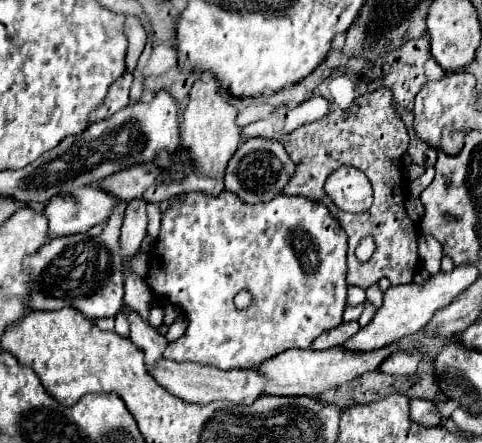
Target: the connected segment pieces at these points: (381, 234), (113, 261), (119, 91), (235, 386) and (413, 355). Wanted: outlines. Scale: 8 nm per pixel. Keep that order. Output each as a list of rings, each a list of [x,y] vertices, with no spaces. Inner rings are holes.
[[[377,88],[375,92],[357,96],[351,108],[347,110],[341,110],[339,106],[329,104],[327,116],[291,132],[285,138],[283,146],[293,158],[293,162],[297,164],[297,170],[293,178],[289,180],[289,184],[283,188],[283,194],[295,194],[295,196],[299,194],[313,202],[325,204],[349,236],[347,282],[363,290],[377,284],[377,280],[383,276],[387,276],[391,284],[413,282],[415,270],[419,266],[419,254],[417,254],[417,232],[419,232],[417,226],[419,224],[413,222],[405,214],[407,184],[403,180],[405,170],[401,166],[401,156],[409,148],[409,132],[395,110],[391,90]],[[341,166],[359,168],[369,178],[373,186],[373,206],[369,210],[359,212],[359,214],[337,210],[331,198],[327,198],[327,194],[321,189],[324,187],[321,185],[322,170],[332,170],[332,173]],[[367,234],[373,234],[377,250],[373,252],[369,262],[359,262],[353,250],[359,244],[359,240]]]
[[[127,200],[115,204],[109,224],[99,236],[77,234],[53,238],[39,248],[39,252],[25,256],[23,268],[29,274],[29,300],[25,302],[31,310],[59,310],[65,306],[77,308],[87,318],[115,316],[123,308],[123,258],[119,256],[119,228]]]
[[[127,72],[125,76],[121,76],[119,80],[115,80],[103,100],[101,106],[97,106],[91,114],[89,114],[89,126],[93,122],[99,122],[99,120],[105,120],[107,116],[113,116],[115,112],[119,112],[121,108],[125,108],[129,104],[129,88],[131,88],[131,82],[133,82],[133,74]]]
[[[159,358],[157,364],[147,366],[147,372],[171,394],[197,404],[209,404],[215,400],[229,400],[233,404],[253,404],[265,394],[265,376],[259,370],[221,370],[197,362],[177,362]]]
[[[393,352],[381,366],[379,372],[385,374],[415,374],[419,362],[423,360],[423,352]]]

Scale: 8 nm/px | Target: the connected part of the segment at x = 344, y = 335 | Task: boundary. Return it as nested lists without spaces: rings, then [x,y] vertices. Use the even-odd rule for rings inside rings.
[[[343,322],[339,324],[337,328],[331,328],[329,332],[321,334],[315,342],[313,342],[313,350],[327,350],[327,348],[337,348],[341,346],[347,338],[351,338],[355,332],[359,330],[359,324],[357,322]]]

